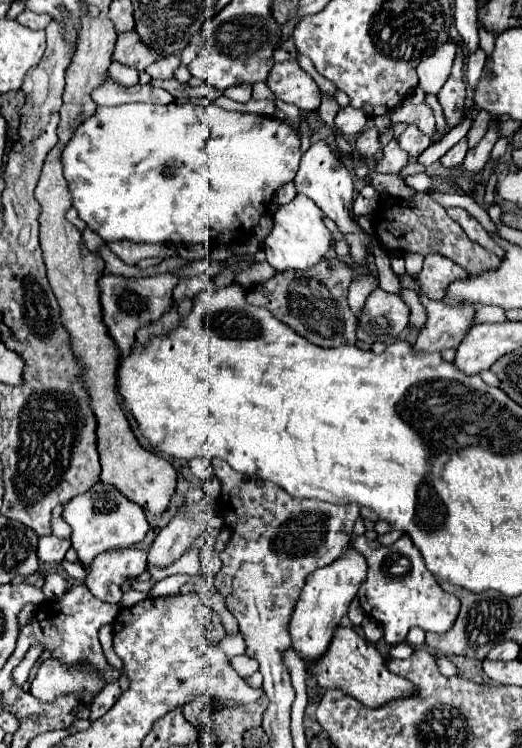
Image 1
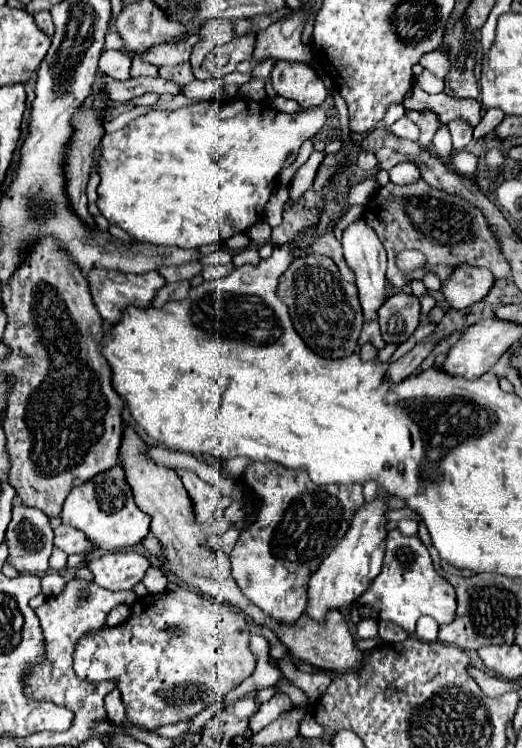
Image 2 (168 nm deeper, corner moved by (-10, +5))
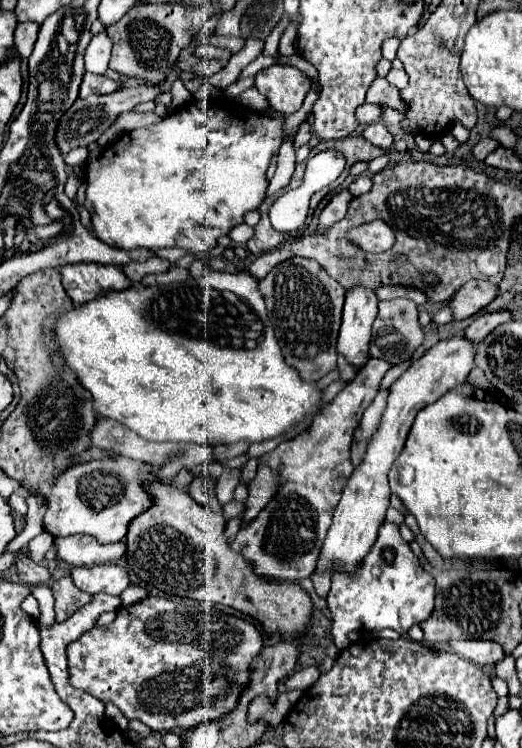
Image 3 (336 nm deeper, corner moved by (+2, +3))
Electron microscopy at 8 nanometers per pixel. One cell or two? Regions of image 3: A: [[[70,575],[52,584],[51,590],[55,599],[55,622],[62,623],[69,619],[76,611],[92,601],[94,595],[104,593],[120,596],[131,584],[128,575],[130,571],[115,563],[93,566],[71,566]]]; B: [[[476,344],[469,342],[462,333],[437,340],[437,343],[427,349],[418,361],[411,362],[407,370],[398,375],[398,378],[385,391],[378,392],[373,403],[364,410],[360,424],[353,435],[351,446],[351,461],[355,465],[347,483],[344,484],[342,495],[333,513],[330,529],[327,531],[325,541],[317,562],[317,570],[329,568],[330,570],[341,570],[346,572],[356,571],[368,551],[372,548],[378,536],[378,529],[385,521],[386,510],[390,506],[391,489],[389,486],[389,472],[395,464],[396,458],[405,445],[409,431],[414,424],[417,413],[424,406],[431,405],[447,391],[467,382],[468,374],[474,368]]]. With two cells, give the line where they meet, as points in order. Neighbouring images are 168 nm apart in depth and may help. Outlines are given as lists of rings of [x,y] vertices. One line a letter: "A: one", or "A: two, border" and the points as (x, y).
A: two, border (69, 575), (79, 588), (93, 595)
B: two, border (387, 390), (380, 418), (368, 439), (363, 457), (356, 466)

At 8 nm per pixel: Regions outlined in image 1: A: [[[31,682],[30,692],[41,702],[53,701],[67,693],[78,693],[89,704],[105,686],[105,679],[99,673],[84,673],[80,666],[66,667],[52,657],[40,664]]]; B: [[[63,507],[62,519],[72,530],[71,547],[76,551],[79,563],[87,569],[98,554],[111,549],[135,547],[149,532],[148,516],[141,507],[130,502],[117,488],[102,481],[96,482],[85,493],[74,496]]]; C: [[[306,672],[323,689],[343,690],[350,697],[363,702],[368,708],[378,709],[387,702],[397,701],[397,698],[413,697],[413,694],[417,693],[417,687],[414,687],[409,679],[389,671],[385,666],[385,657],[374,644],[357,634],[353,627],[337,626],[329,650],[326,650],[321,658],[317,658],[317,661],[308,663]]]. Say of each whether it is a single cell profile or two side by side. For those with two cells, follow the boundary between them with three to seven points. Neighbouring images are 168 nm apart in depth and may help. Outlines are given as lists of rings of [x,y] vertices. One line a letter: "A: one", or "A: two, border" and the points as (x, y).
A: one
B: one
C: one

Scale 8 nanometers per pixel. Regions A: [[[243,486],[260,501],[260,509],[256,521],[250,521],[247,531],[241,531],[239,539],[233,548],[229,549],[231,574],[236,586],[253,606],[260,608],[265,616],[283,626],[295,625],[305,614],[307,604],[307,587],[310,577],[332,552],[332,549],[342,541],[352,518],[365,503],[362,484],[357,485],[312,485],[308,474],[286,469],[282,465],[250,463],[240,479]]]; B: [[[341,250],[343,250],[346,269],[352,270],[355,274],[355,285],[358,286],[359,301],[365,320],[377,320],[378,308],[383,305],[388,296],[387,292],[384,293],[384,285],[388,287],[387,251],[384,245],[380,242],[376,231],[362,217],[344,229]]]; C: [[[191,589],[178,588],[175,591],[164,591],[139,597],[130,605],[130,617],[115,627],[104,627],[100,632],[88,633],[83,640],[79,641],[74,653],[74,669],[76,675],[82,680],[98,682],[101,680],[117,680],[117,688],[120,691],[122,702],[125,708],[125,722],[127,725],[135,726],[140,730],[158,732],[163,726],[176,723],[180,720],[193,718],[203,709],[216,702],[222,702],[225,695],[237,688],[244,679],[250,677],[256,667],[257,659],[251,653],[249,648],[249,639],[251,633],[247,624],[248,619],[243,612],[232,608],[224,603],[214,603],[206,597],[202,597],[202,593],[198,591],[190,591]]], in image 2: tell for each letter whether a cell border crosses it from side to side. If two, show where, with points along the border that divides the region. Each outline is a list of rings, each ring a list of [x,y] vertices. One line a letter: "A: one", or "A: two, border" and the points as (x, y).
A: one
B: one
C: one

